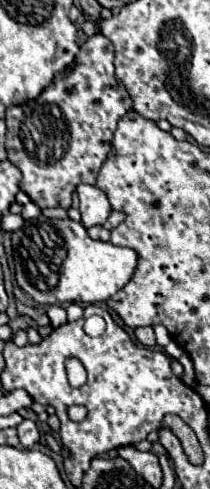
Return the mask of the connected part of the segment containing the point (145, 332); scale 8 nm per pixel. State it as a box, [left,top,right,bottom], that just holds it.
[134,327,156,347]

